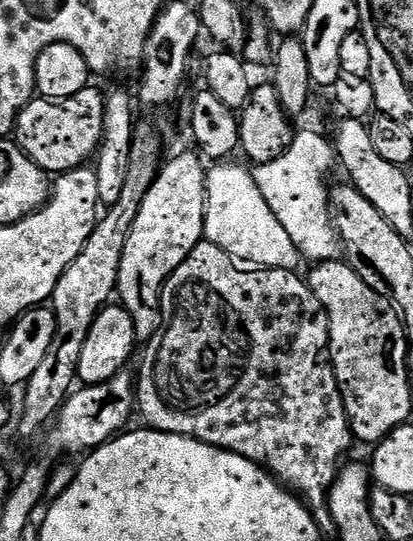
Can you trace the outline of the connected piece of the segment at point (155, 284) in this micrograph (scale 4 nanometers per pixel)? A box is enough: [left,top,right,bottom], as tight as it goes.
[117,152,207,326]

